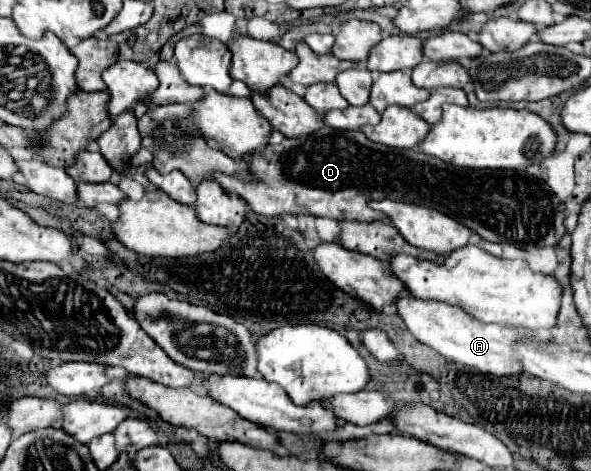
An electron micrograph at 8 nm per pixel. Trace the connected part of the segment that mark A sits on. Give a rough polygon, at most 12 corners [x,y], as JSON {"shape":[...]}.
{"shape":[[397,297],[395,313],[447,361],[517,375],[517,331],[457,305]]}

